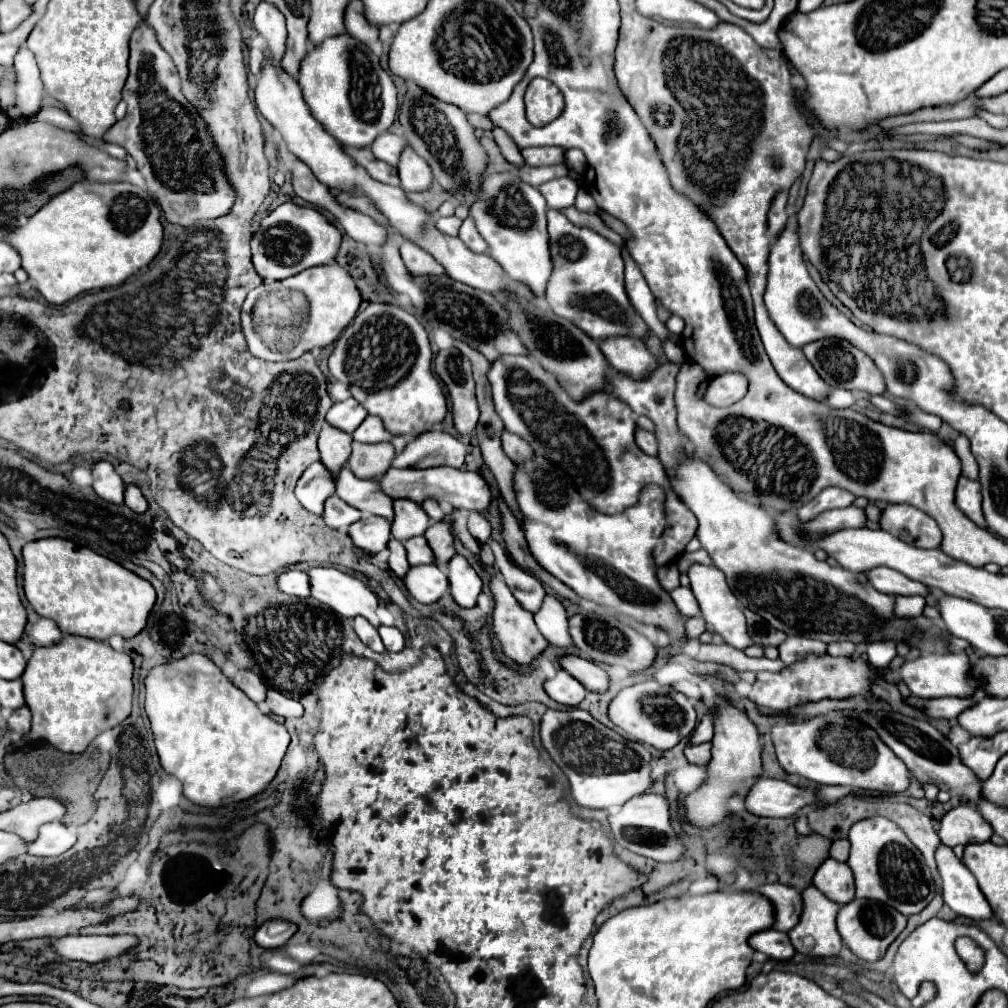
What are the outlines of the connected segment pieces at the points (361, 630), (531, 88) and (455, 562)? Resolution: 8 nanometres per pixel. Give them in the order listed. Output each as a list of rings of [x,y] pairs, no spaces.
[[[357,616],[357,618],[353,620],[353,628],[355,628],[355,632],[357,632],[357,636],[361,638],[363,644],[367,644],[367,646],[369,646],[371,650],[375,650],[375,652],[385,652],[385,646],[383,646],[383,642],[381,642],[379,634],[377,634],[377,628],[371,626],[365,618]]]
[[[533,78],[525,92],[525,106],[527,120],[533,126],[543,126],[563,110],[563,96],[547,78]]]
[[[455,554],[449,560],[447,578],[449,578],[449,590],[451,590],[453,600],[461,608],[473,608],[475,600],[481,592],[483,582],[481,582],[479,574],[469,566],[469,562],[463,556]]]

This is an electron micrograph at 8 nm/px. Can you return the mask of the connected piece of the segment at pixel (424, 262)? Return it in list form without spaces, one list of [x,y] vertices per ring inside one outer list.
[[[413,240],[403,242],[401,258],[403,258],[405,266],[411,268],[411,274],[433,274],[433,276],[445,274],[445,268]]]

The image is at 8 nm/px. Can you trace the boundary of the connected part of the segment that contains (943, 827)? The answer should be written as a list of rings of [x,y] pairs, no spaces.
[[[957,806],[940,820],[938,835],[943,844],[953,848],[989,842],[993,828],[975,806]]]

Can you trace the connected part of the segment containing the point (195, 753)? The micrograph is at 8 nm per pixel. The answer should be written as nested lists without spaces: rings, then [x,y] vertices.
[[[205,654],[155,666],[145,678],[145,712],[165,772],[183,784],[183,794],[201,806],[241,802],[259,794],[277,774],[289,732],[263,714]]]

